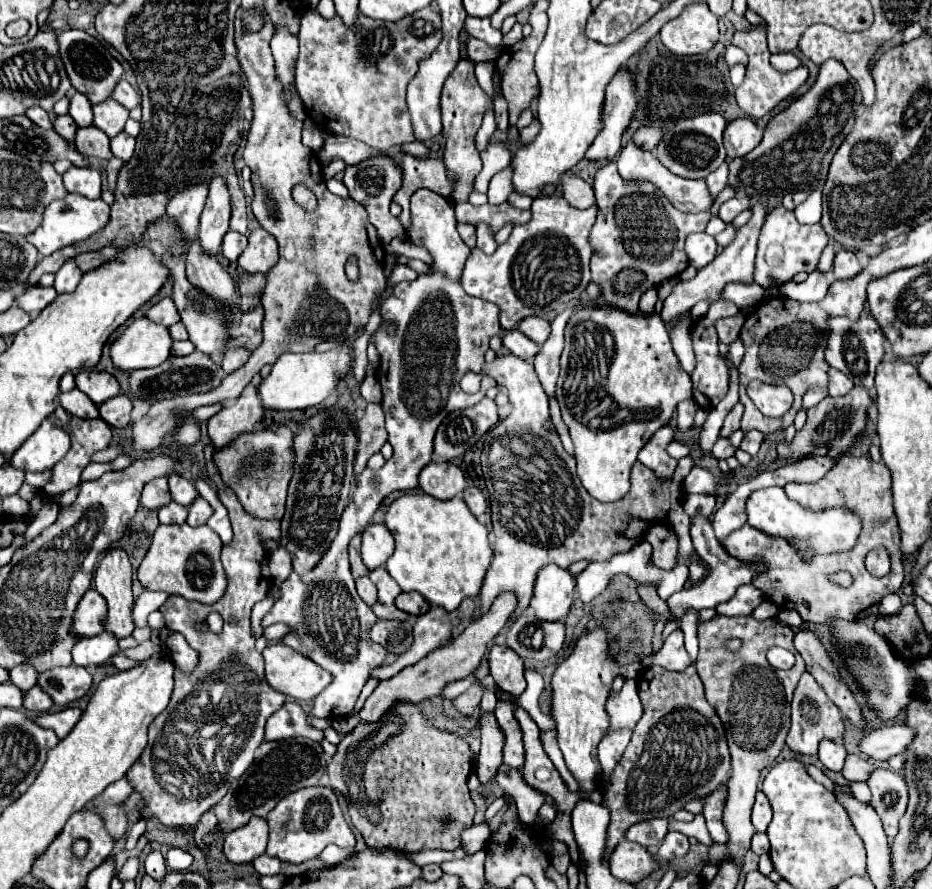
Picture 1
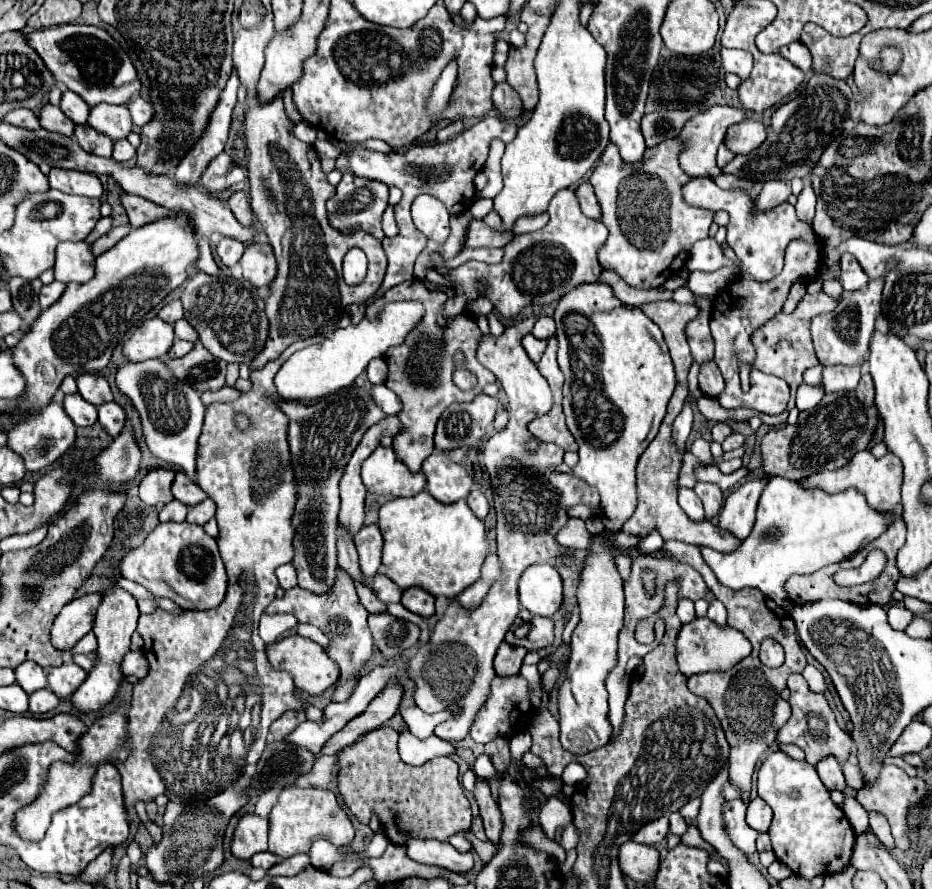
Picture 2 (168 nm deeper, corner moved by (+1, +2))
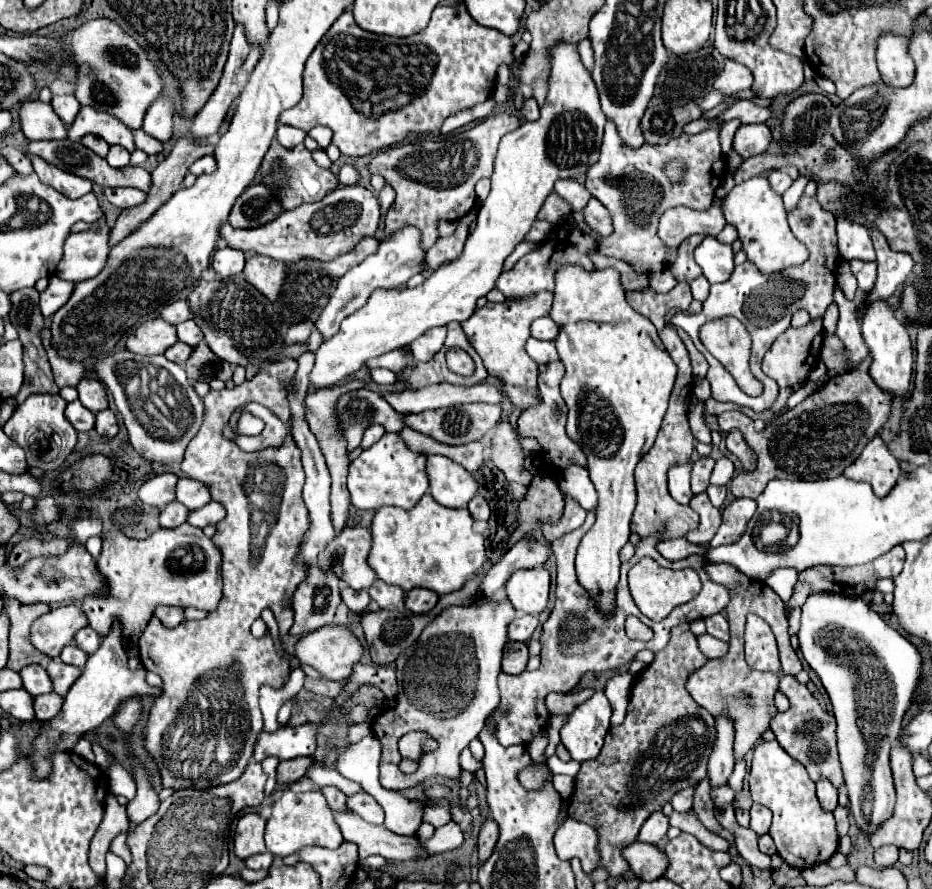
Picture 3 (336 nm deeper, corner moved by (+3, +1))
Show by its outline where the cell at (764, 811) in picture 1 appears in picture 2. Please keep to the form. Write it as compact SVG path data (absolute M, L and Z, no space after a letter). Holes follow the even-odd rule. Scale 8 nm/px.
M753 799L747 807L747 823L759 831L759 833L765 833L771 825L771 807L763 801L763 799Z

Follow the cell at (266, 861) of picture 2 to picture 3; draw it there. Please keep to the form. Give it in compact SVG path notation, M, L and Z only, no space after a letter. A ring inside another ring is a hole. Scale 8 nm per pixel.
M263 852L263 854L249 856L249 858L245 860L245 864L247 864L247 868L251 868L251 870L267 870L267 868L271 868L271 864L273 864L273 854L271 854L271 852Z

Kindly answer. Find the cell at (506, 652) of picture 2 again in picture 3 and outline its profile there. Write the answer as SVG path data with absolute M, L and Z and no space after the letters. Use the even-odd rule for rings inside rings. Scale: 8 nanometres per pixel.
M507 642L503 650L503 672L521 674L527 666L529 652L525 642Z

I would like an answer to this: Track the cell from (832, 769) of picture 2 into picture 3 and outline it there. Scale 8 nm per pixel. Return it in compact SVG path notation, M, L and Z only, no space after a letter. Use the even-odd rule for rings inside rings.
M829 780L817 782L817 798L825 812L833 812L837 808L837 790L833 788L833 784Z

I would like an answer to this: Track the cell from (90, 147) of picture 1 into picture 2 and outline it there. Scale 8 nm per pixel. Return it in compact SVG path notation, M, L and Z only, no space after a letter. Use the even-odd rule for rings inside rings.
M77 125L75 127L75 137L79 141L79 145L93 153L93 155L101 155L101 157L111 157L113 153L113 141L107 139L107 135L97 133L93 127L87 125Z

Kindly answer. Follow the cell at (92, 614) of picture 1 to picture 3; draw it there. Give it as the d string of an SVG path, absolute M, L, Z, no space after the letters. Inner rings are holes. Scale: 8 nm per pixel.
M75 604L57 608L37 618L31 628L31 644L47 658L59 658L65 644L71 642L77 630L87 626L87 616Z

